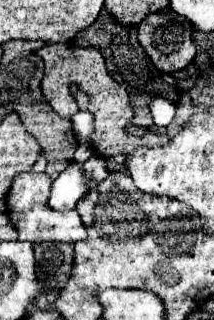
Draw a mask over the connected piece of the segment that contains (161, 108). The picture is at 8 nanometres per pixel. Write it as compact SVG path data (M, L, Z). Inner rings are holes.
M152 97L152 103L150 103L149 107L156 127L168 127L170 125L170 121L174 117L174 105L168 99Z

